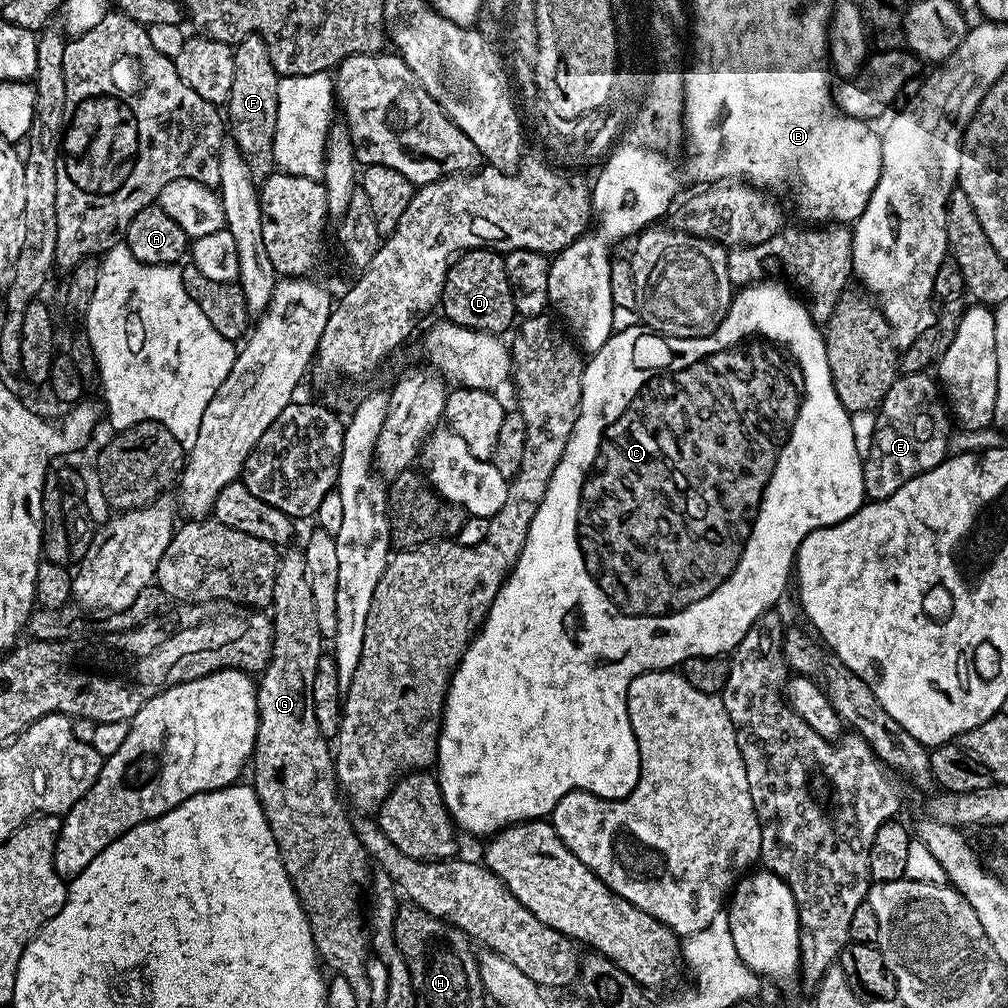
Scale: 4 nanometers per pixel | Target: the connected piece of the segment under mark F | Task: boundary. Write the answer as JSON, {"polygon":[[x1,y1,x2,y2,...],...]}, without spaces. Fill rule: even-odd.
{"polygon":[[258,35,242,38,234,46,234,86,226,105,226,120,230,125,230,139,238,146,252,179,263,182,277,171,274,158,274,134,278,126,278,86,280,75,270,62,270,50]]}

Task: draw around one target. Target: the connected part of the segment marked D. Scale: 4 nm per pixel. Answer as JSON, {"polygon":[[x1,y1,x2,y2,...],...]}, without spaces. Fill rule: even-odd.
{"polygon":[[474,248,457,256,448,269,439,307,444,308,443,319,451,324,466,326,479,332,507,333,518,315,510,282,507,281,504,256,490,248]]}

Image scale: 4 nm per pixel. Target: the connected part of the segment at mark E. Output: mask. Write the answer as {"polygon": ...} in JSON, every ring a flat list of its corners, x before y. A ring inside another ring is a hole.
{"polygon":[[927,371,897,375,896,381,890,386,886,398,875,413,876,429,872,435,872,445,863,457,864,494,869,501,884,500,898,491,907,480,934,470,934,466,941,464,950,455,950,437,954,432,954,428,948,425,950,412,942,399,941,385,928,376,930,375]]}

